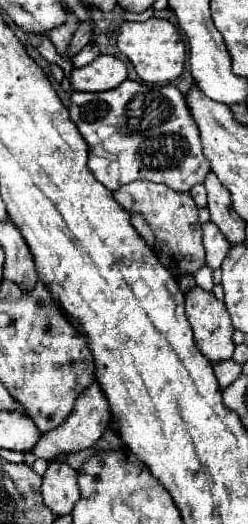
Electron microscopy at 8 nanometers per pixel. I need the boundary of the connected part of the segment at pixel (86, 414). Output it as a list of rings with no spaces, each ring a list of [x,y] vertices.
[[[93,381],[89,387],[85,387],[85,391],[81,393],[81,397],[77,399],[75,403],[75,409],[73,413],[65,419],[65,423],[61,423],[61,427],[41,435],[41,439],[37,441],[37,445],[33,447],[31,453],[35,457],[41,457],[41,459],[47,459],[47,461],[53,461],[57,455],[61,453],[73,453],[73,451],[81,451],[81,449],[87,449],[91,445],[95,445],[95,441],[103,435],[103,431],[107,429],[111,421],[111,409],[109,409],[109,401],[105,397],[105,393],[101,391],[99,383]]]

